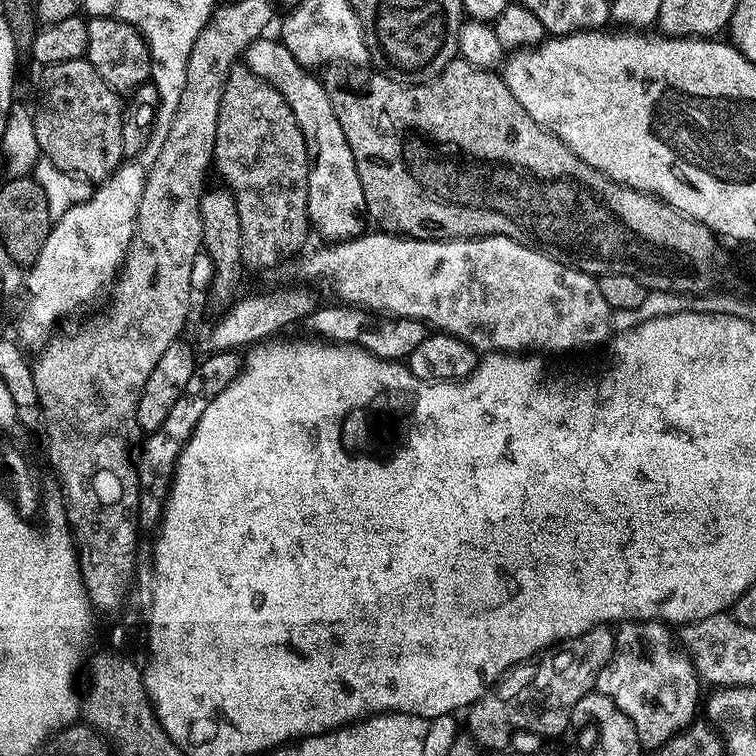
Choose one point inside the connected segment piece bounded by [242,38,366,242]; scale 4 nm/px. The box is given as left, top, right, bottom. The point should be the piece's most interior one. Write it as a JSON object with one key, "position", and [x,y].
{"position":[336,204]}

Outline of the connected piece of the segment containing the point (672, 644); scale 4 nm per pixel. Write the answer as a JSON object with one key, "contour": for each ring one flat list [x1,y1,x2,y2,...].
{"contour":[[625,620,615,629,613,655,608,665,598,674,595,691,606,694,638,730,641,749,661,748,670,738,683,732,697,719,696,703,700,700,702,681,696,675,696,668,683,651,678,650,677,641,670,633,669,625,659,620]]}

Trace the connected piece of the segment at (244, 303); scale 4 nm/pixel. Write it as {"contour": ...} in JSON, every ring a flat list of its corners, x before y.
{"contour":[[282,288,270,292,254,294,243,299,237,299,232,307,225,311,220,322,215,326,212,336,212,348,217,351,238,350,240,346,252,346,261,343,274,335,282,328,292,324,295,320,307,321,316,311,318,301,304,288]]}

